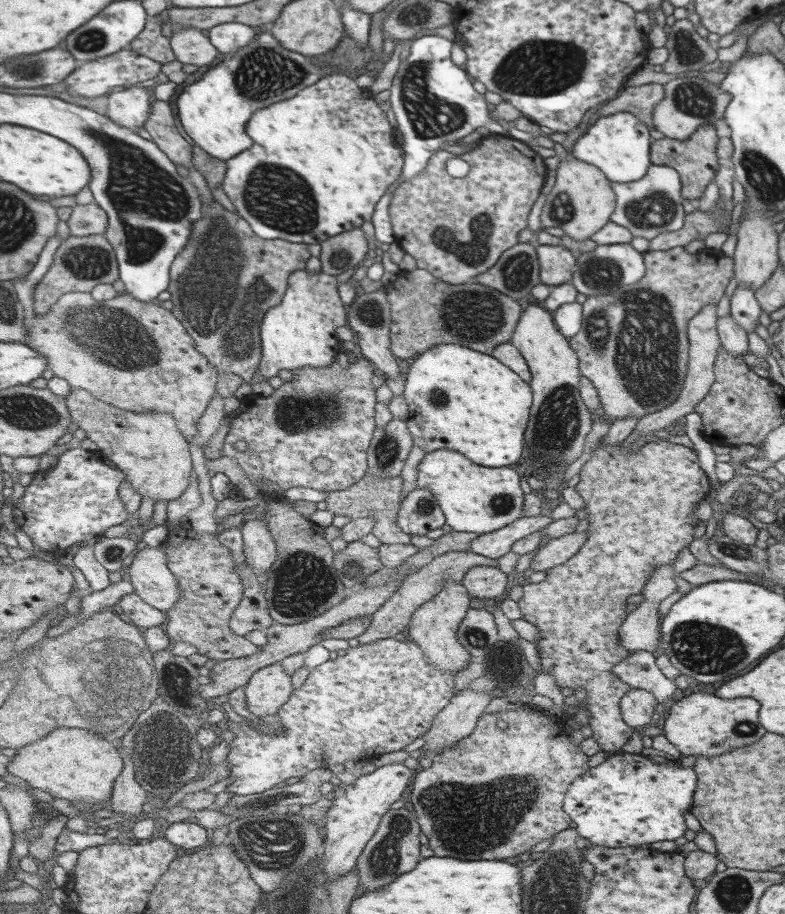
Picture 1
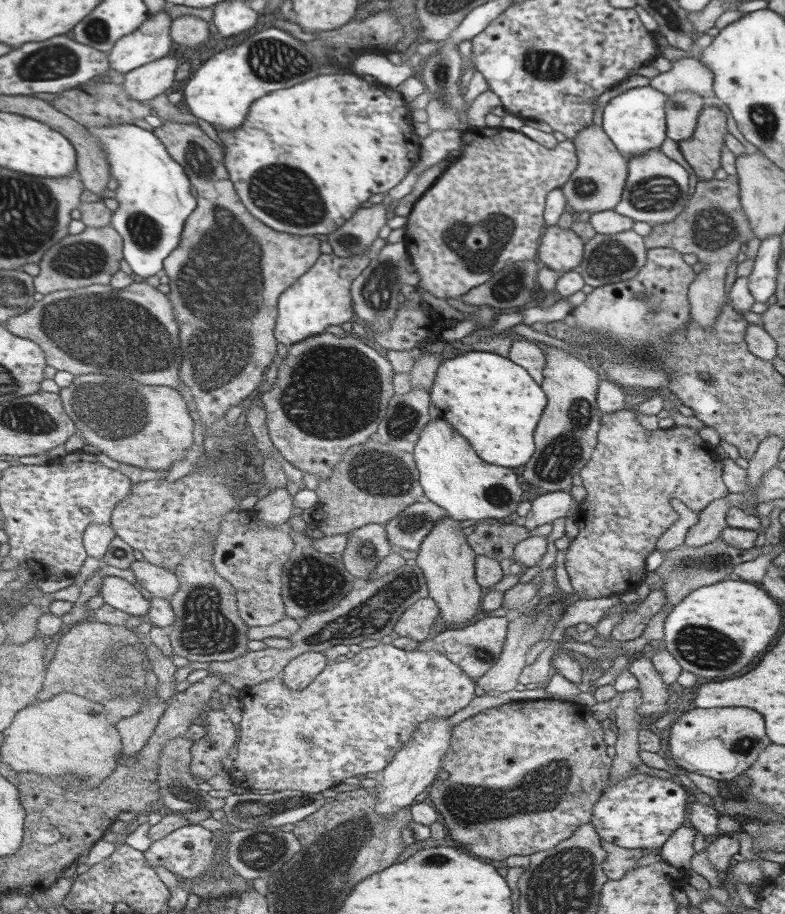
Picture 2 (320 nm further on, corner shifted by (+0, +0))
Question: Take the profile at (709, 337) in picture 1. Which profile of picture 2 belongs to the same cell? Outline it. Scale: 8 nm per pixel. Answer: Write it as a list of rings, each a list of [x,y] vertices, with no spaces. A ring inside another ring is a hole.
[[[727,175],[723,180],[698,180],[692,187],[686,209],[672,221],[653,225],[643,237],[645,248],[672,248],[681,254],[694,254],[704,268],[687,289],[690,319],[700,327],[711,330],[719,309],[725,305],[724,276],[729,263],[735,259],[739,246],[752,237],[746,212],[740,205],[738,176]]]

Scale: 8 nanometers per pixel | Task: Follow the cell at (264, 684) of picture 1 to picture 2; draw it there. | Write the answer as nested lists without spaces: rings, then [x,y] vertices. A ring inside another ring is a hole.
[[[311,651],[294,658],[284,670],[283,676],[286,685],[293,690],[307,688],[331,661],[324,652]]]

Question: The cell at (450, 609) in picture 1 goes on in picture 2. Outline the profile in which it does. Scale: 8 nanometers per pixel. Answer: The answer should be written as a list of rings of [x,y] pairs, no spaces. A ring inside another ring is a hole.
[[[448,516],[435,523],[433,530],[425,537],[416,558],[417,564],[426,576],[430,596],[436,599],[441,609],[440,616],[449,628],[464,626],[471,618],[476,618],[480,610],[481,587],[475,574],[475,550],[467,542],[461,521]]]

